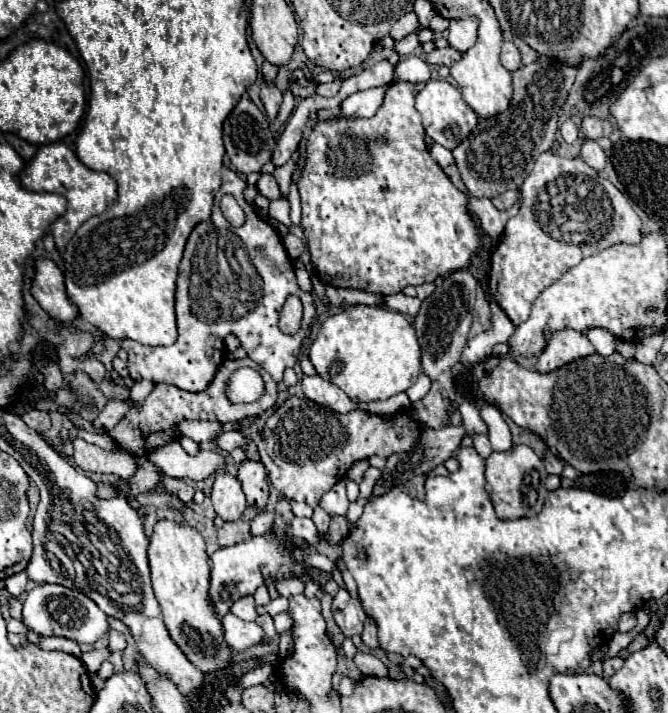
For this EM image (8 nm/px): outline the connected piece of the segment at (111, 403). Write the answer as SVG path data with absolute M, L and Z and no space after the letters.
M109 399L107 405L103 407L103 411L97 415L93 425L97 429L101 429L101 425L103 425L105 431L109 431L111 427L115 427L119 423L119 419L123 419L123 415L127 415L127 411L129 411L127 399Z

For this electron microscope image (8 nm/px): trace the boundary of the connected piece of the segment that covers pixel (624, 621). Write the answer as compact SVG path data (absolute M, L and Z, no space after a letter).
M623 613L623 615L621 615L621 619L619 619L617 633L629 633L629 631L631 631L635 625L637 625L635 613Z

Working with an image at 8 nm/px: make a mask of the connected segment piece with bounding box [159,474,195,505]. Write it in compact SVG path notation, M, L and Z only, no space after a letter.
M161 475L160 484L167 493L173 493L173 495L177 495L185 505L189 505L191 503L191 499L193 499L193 487L191 485L187 485L185 481L181 481L181 479L173 479L173 477L169 477L169 475Z

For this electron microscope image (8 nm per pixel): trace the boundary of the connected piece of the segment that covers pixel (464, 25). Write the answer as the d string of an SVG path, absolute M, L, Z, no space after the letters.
M451 19L449 21L449 35L447 35L447 43L449 47L457 49L457 51L467 51L477 39L477 19Z

